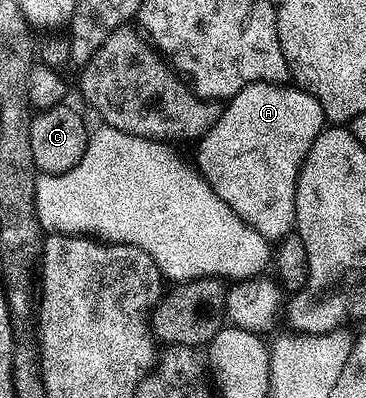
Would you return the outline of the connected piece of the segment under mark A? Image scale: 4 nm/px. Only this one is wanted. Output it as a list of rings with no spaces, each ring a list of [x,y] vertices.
[[[263,81],[262,83],[250,83],[246,87],[242,87],[242,91],[238,91],[238,95],[227,98],[226,104],[221,108],[218,123],[214,123],[214,127],[210,127],[210,131],[206,131],[206,135],[199,138],[196,149],[196,165],[201,177],[206,179],[206,183],[210,183],[210,187],[214,191],[214,195],[218,195],[218,199],[222,199],[222,203],[226,203],[234,211],[234,215],[238,215],[238,219],[242,219],[250,229],[258,231],[258,235],[269,239],[279,239],[287,237],[293,232],[296,224],[296,184],[300,178],[300,168],[304,166],[306,155],[310,151],[310,147],[314,143],[314,139],[318,139],[318,135],[326,127],[326,118],[324,108],[318,103],[318,99],[314,94],[309,93],[303,87],[295,87],[291,89],[291,84],[271,85]]]

